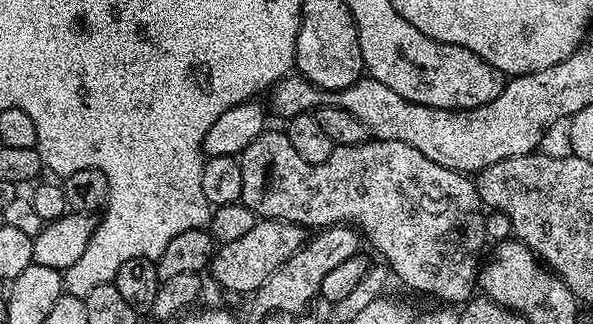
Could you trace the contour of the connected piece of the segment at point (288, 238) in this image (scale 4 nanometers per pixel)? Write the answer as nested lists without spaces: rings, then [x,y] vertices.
[[[257,220],[254,228],[246,232],[246,236],[238,236],[238,240],[223,243],[212,256],[210,274],[216,277],[216,282],[224,290],[232,294],[251,295],[280,266],[294,256],[306,241],[305,227],[297,226],[295,222],[278,222],[275,220]]]

